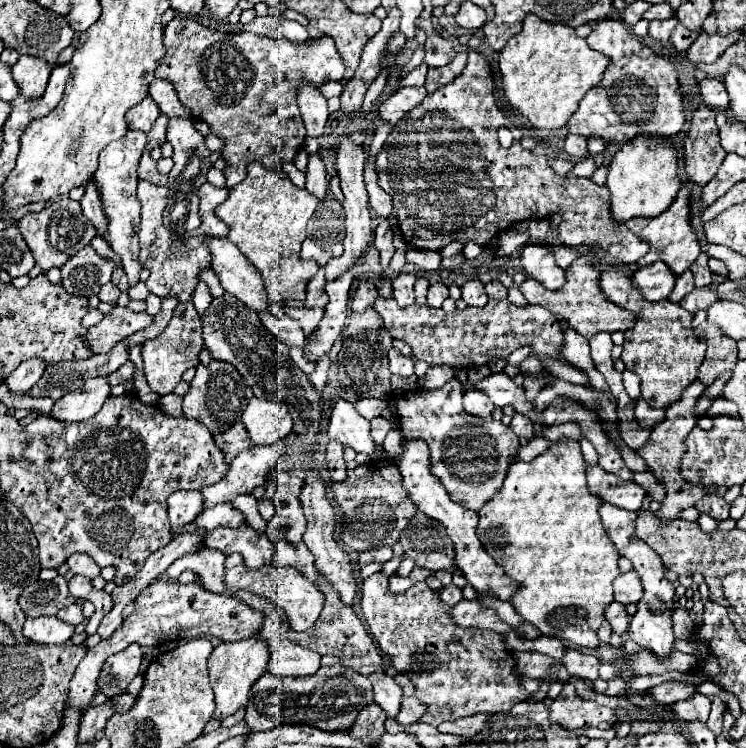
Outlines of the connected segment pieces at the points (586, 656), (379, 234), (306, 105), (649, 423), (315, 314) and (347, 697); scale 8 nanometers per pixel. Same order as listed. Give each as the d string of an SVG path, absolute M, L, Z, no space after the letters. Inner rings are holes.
M565 649L565 655L561 661L571 675L577 675L577 677L583 677L589 681L595 681L599 677L597 675L599 659L593 653L581 653L577 649Z
M381 221L377 227L375 227L375 239L373 239L373 245L379 249L381 253L381 265L387 267L393 253L395 253L395 247L393 247L393 231L391 231L391 225L387 221Z
M301 87L299 109L301 109L303 125L307 129L307 137L321 137L329 121L327 99L323 97L323 93L313 87Z
M639 399L635 405L635 415L641 427L655 427L665 417L665 409L653 409L643 399Z
M285 307L283 311L285 311L291 319L295 319L295 321L301 323L305 335L311 335L311 333L315 331L317 323L323 319L323 309L305 309L305 307L301 307L301 309L291 309L291 307Z
M341 663L321 667L317 673L317 687L313 687L313 691L307 693L303 693L303 689L301 693L287 689L285 679L271 675L271 671L267 669L251 687L245 721L253 731L267 731L279 725L311 725L321 731L345 731L353 727L357 715L369 703L373 703L371 681ZM323 671L337 671L337 675L327 677L327 673ZM255 701L257 701L257 709L255 709Z

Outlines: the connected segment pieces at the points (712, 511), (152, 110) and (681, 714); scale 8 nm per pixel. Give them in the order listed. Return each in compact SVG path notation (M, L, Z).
M707 495L707 497L703 497L701 501L697 501L695 509L697 509L699 513L707 513L707 515L711 515L711 517L717 519L717 521L727 519L730 515L730 506L725 503L719 495Z
M147 97L127 113L127 125L129 129L147 133L157 117L159 117L159 105L151 97Z
M697 693L695 697L691 697L687 701L675 703L675 715L683 721L701 721L701 723L705 723L709 719L709 711L711 711L711 701L701 693Z

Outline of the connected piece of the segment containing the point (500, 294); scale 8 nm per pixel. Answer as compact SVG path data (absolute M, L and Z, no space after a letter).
M489 281L485 285L485 291L487 291L487 295L491 299L503 299L503 297L507 297L507 287L503 287L501 281Z

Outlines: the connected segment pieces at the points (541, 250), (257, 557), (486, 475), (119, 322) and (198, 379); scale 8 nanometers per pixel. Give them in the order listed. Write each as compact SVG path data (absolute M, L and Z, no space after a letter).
M525 245L521 263L527 277L537 279L547 289L561 289L565 283L565 271L557 265L549 245Z
M243 525L239 529L221 527L217 531L211 531L207 535L205 543L207 543L207 547L223 551L225 555L241 553L245 557L245 565L251 569L269 565L273 559L273 553L275 553L275 547L267 539L267 535L257 533L249 525Z
M451 379L441 389L429 391L413 389L413 393L410 392L407 395L409 396L398 398L397 407L395 407L395 417L399 421L399 429L409 431L411 439L423 439L427 443L427 447L431 451L431 455L429 455L431 473L443 483L449 497L467 509L479 511L483 507L483 503L487 499L491 499L491 495L495 495L495 491L501 487L501 483L507 475L507 467L511 463L511 455L515 455L515 451L519 449L519 439L515 437L511 427L505 427L501 421L485 421L485 419L467 415L463 411L463 387L457 379Z
M113 307L101 323L89 327L87 331L87 347L91 353L109 353L119 341L125 337L149 327L153 317L149 313L133 313L125 307Z
M211 361L207 367L197 365L197 375L191 381L191 389L183 397L183 415L187 419L201 421L211 431L211 435L217 435L241 421L241 415L251 397L253 391L243 383L243 377L239 375L239 371L235 371L235 367L231 367L229 363Z

